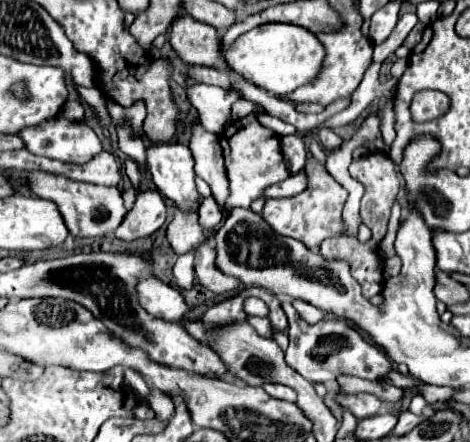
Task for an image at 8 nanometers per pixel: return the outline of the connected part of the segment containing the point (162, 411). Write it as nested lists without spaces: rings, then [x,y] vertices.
[[[157,387],[153,389],[153,397],[149,397],[149,405],[155,411],[155,415],[159,419],[171,419],[173,417],[173,399],[169,399],[169,395],[161,395],[161,391]]]

